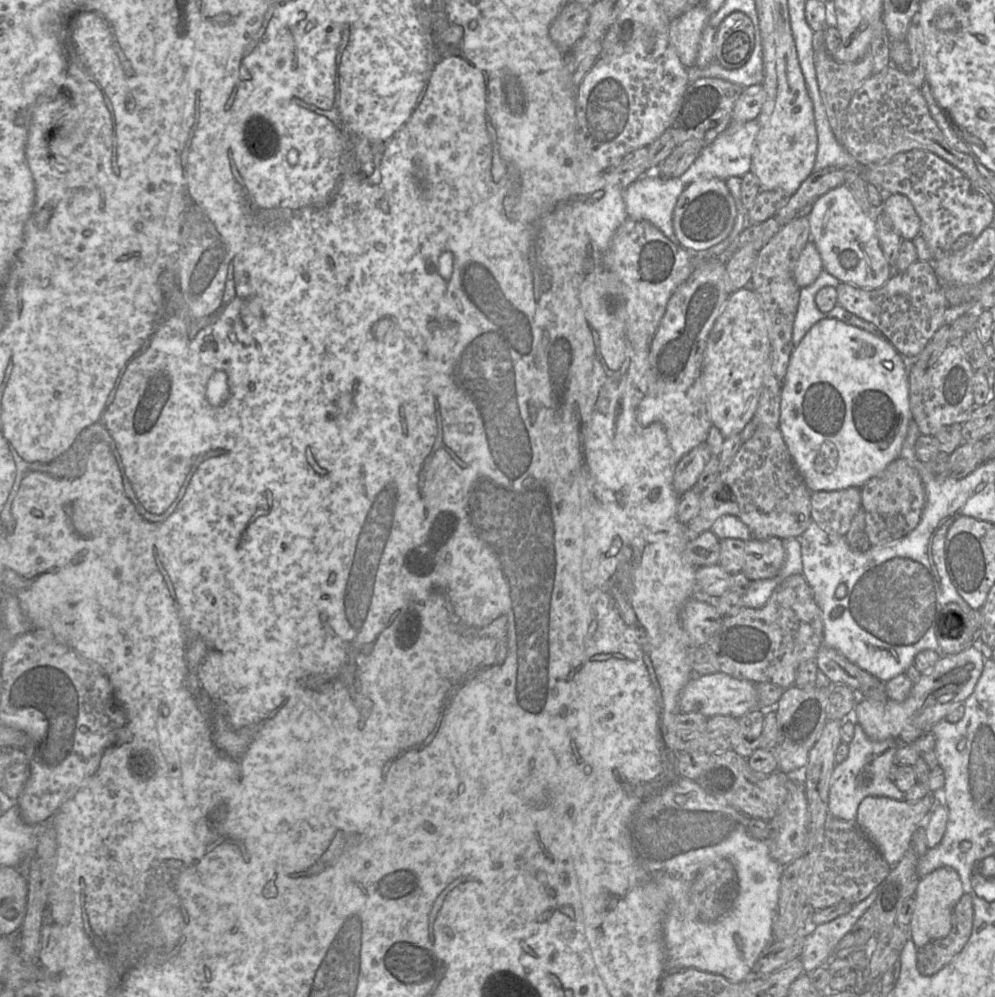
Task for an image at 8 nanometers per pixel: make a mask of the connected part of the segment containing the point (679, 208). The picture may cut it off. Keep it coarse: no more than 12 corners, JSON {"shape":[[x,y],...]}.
{"shape":[[725,180],[682,191],[678,244],[703,252],[730,234],[736,204]]}

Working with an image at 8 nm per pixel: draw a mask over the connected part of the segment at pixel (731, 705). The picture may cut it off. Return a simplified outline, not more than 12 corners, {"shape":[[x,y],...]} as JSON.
{"shape":[[722,672],[693,677],[681,713],[738,719],[757,708],[756,684]]}

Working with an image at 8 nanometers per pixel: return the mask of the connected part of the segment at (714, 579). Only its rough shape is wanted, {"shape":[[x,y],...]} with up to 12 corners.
{"shape":[[720,565],[696,567],[696,599],[730,591],[733,577]]}

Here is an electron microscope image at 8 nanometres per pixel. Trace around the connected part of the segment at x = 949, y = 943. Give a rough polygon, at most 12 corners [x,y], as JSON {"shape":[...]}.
{"shape":[[972,898],[952,911],[949,934],[917,949],[922,975],[937,973],[971,936]]}

